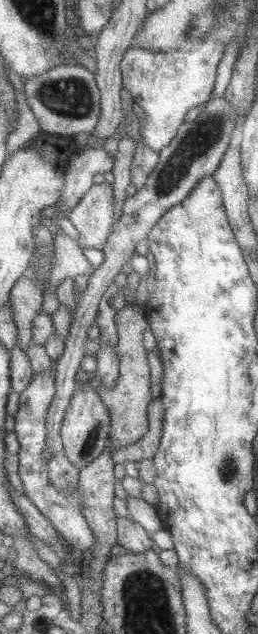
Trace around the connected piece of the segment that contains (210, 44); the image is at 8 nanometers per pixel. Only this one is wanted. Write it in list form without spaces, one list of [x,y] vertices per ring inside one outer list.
[[[214,36],[200,41],[190,47],[180,47],[169,52],[156,53],[141,48],[130,48],[122,61],[123,82],[130,91],[134,101],[138,103],[146,113],[146,124],[142,127],[144,141],[156,151],[162,151],[178,133],[180,126],[184,123],[184,117],[190,109],[202,107],[213,99],[218,65],[224,57],[225,46],[222,41],[217,41]]]

